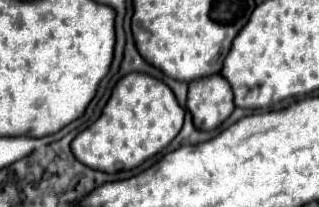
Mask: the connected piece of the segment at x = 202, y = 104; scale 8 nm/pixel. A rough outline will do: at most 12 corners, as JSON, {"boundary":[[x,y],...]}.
{"boundary":[[222,75],[188,85],[186,107],[198,129],[220,127],[234,111]]}

